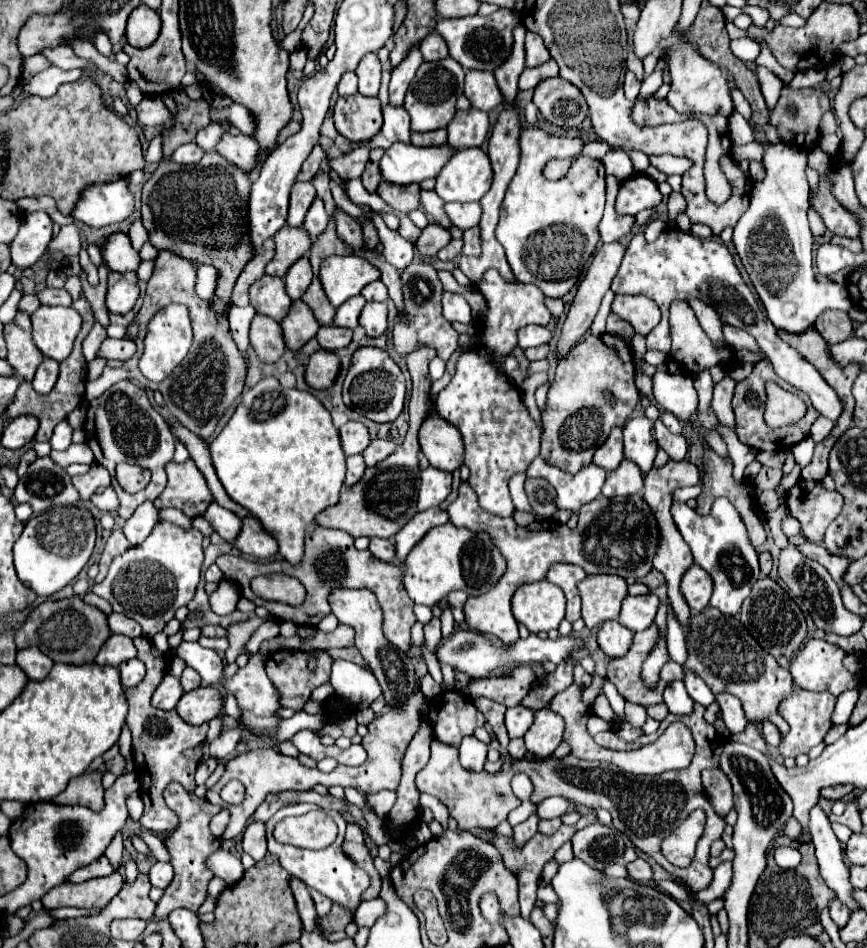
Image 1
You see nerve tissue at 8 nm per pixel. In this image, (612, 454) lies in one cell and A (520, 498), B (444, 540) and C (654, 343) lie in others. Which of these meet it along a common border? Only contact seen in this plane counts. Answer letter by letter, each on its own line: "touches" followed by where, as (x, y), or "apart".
A: apart
B: apart
C: apart

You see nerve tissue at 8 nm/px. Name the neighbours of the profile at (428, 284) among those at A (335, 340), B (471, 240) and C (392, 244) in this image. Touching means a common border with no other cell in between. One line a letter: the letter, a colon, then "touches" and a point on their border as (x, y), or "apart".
A: apart
B: apart
C: touches (407, 264)

